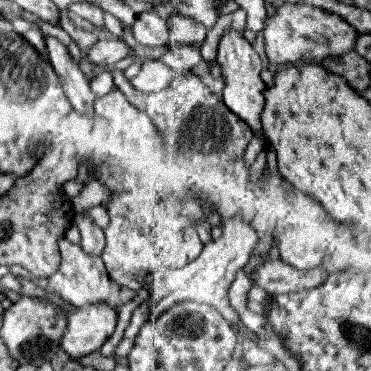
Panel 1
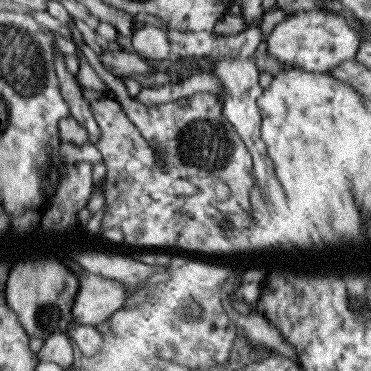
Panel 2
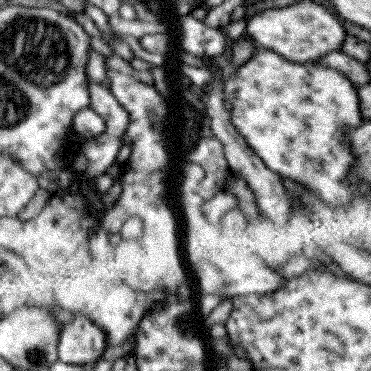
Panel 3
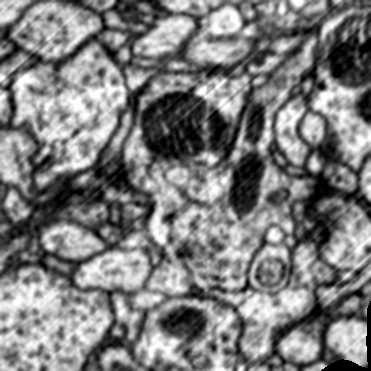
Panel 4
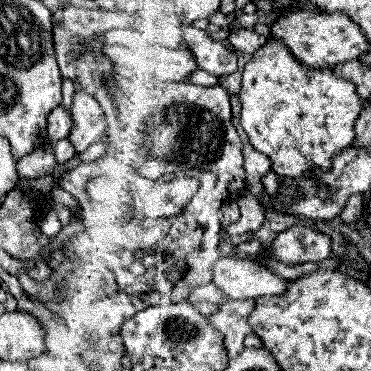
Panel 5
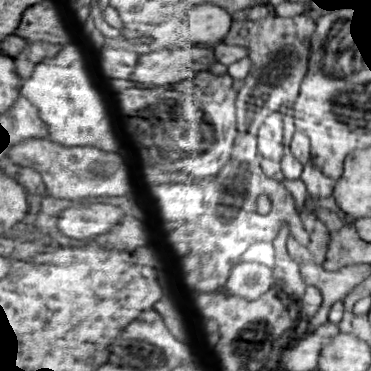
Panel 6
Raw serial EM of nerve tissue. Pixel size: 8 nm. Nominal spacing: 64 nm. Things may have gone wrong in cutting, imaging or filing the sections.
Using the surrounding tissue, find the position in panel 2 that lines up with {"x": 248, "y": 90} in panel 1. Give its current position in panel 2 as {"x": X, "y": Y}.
{"x": 247, "y": 103}

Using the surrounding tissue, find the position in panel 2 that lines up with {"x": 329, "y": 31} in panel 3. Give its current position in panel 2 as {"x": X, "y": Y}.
{"x": 349, "y": 41}

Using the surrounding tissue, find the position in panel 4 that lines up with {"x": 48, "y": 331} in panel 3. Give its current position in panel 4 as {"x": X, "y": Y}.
{"x": 324, "y": 332}

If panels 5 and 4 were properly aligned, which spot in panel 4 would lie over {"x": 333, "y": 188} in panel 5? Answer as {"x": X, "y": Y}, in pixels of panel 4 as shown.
{"x": 34, "y": 178}

